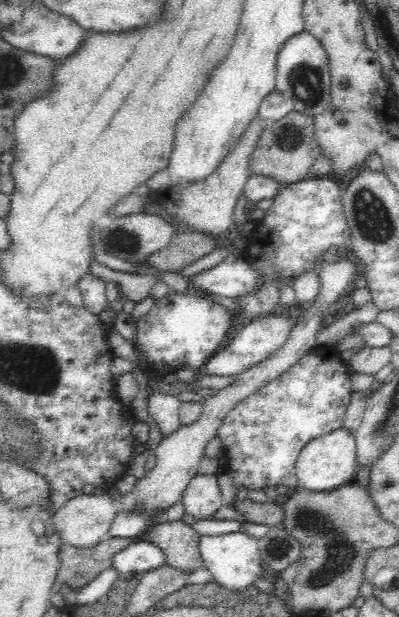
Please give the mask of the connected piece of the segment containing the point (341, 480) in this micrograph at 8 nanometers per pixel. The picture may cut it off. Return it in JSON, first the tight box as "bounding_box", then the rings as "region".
{"bounding_box":[295,426,359,492],"region":[[[343,426],[305,445],[295,463],[296,477],[303,489],[315,492],[333,490],[349,483],[356,483],[355,478],[359,470],[357,464],[356,438],[354,433]]]}

